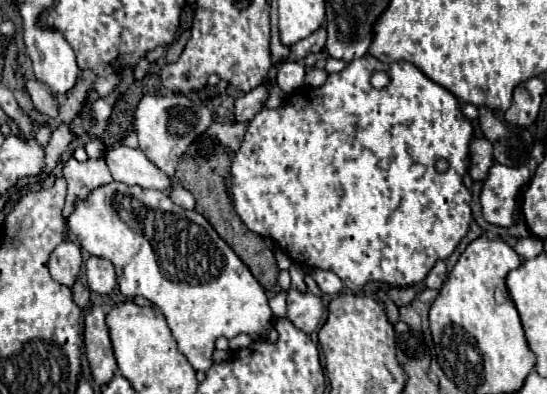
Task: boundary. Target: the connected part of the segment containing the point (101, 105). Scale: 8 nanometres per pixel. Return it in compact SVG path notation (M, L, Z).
M104 99L94 101L94 115L98 121L106 121L110 117L110 113L112 113L112 107Z

